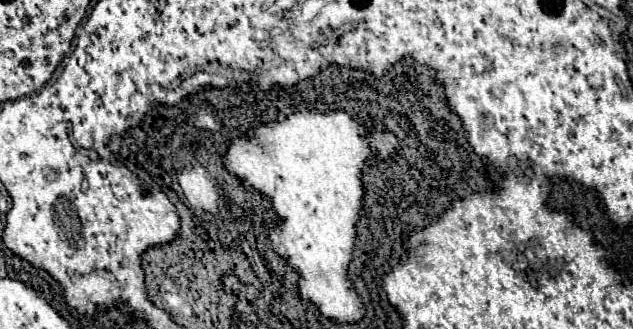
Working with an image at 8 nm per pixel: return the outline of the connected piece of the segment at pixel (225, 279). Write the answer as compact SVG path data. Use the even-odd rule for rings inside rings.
M228 273L228 275L222 275L222 285L224 285L224 291L226 293L232 293L232 295L238 295L240 289L244 289L244 285L240 283L238 275L236 273Z

